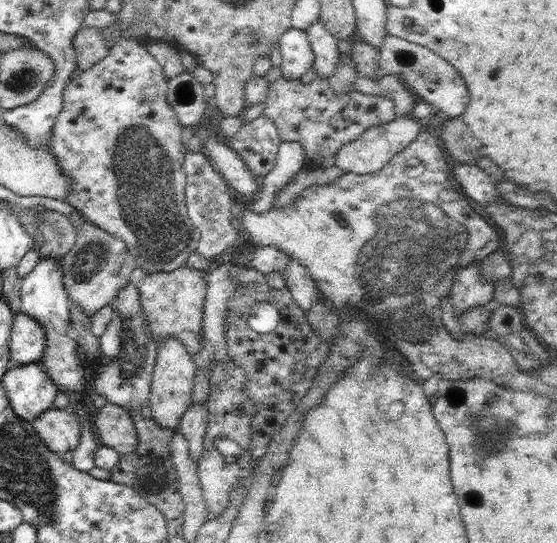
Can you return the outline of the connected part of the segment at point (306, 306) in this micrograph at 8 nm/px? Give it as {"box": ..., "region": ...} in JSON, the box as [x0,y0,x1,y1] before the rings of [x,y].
{"box":[282,259,322,311],"region":[[[289,259],[282,275],[287,283],[286,287],[303,311],[310,310],[311,303],[322,298],[322,292],[315,285],[311,274],[299,261]]]}

